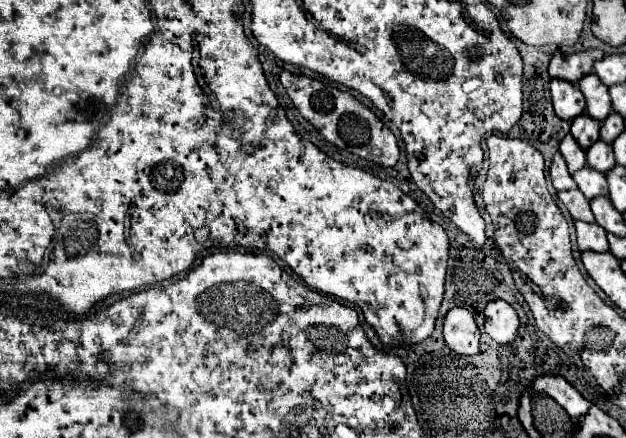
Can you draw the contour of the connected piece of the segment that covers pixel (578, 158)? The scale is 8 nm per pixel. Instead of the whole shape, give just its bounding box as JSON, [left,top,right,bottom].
[560,133,586,173]

